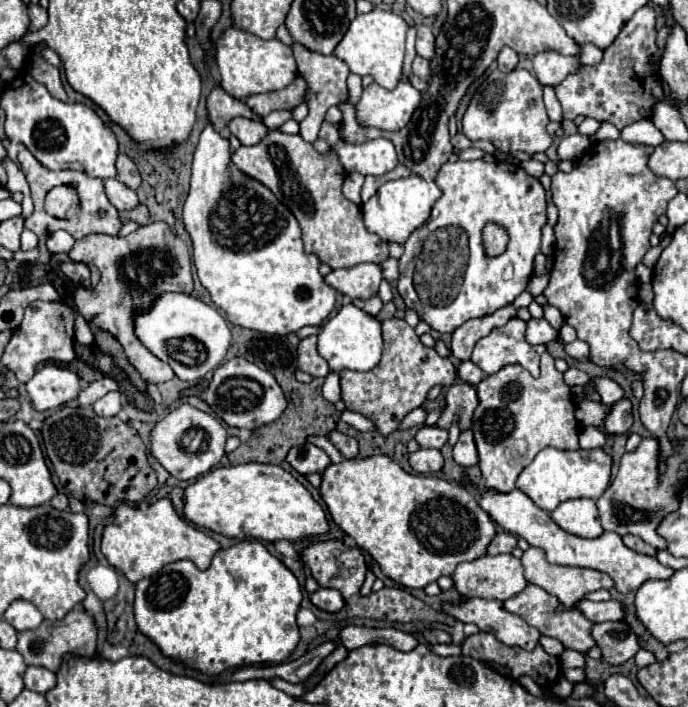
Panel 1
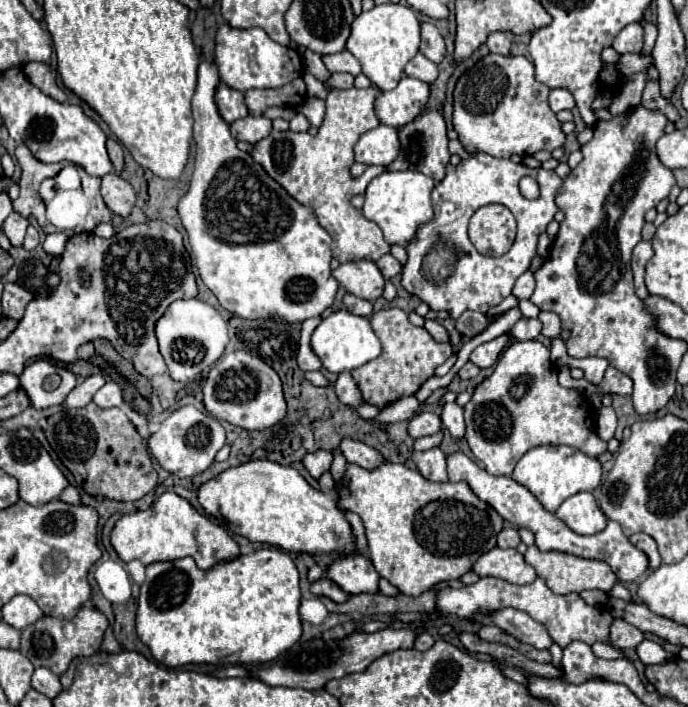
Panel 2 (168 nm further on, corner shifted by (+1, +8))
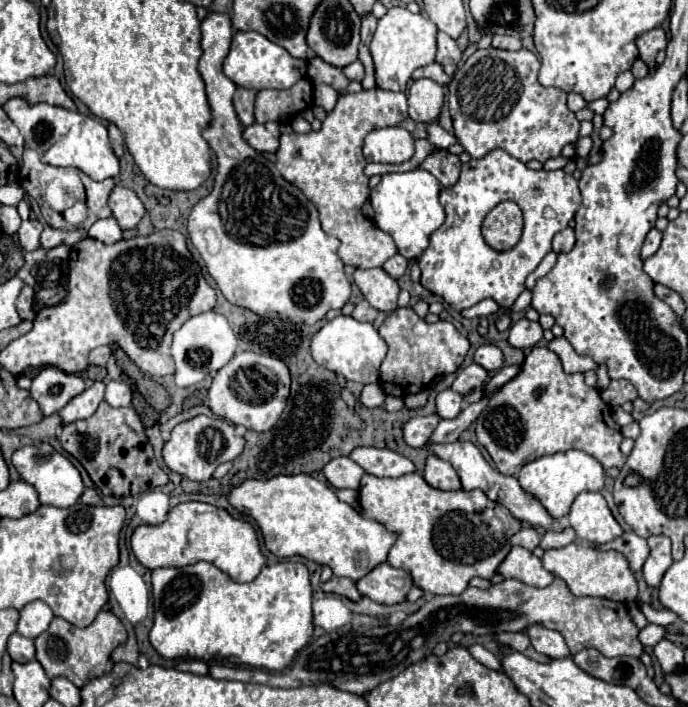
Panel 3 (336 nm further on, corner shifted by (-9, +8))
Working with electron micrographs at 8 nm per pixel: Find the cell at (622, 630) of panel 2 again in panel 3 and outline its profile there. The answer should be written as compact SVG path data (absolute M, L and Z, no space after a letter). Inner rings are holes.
M648 624L644 630L640 630L640 642L644 646L656 646L666 634L664 626L656 626L656 624Z

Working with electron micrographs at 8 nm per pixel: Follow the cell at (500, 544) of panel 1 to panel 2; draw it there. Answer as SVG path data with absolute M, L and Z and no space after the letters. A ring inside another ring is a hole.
M506 526L500 534L498 534L498 540L496 544L500 548L516 548L520 544L520 536L518 536L518 530L512 528L512 526Z

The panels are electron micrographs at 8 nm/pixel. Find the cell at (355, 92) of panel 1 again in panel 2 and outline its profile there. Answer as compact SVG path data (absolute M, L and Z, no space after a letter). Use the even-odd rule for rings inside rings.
M332 74L328 86L340 88L340 90L348 90L348 88L354 86L354 76L352 74Z

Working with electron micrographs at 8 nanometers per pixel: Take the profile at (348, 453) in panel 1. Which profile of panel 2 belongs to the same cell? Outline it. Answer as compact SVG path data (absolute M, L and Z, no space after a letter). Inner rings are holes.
M344 438L340 442L340 452L346 456L346 460L350 464L358 464L362 468L374 468L374 466L380 466L384 462L384 458L380 456L378 450L366 446L364 442L352 440L352 438Z

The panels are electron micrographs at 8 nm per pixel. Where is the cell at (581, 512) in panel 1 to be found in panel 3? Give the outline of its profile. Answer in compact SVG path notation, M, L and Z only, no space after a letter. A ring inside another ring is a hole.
M582 492L574 500L568 518L582 542L600 546L622 536L622 528L600 492Z

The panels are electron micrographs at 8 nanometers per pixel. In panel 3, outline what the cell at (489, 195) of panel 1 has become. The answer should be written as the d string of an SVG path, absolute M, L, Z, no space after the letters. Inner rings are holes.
M492 150L480 160L470 160L466 164L462 164L462 174L460 174L456 186L442 188L440 204L446 210L446 222L442 228L438 228L432 234L430 246L418 258L418 264L422 270L420 284L424 288L428 288L432 294L442 296L458 312L464 308L470 308L486 298L492 298L500 308L510 308L516 302L516 298L526 290L526 286L524 286L526 276L530 272L534 272L536 266L542 262L542 258L552 250L554 234L564 230L568 226L568 222L576 216L580 202L582 202L582 196L578 190L578 182L574 180L572 174L566 174L564 170L554 170L554 172L530 170L526 164L508 156L504 150ZM504 200L512 200L520 206L520 210L524 214L524 228L522 228L522 238L514 248L510 248L506 252L498 252L484 242L482 220L496 204L500 204Z

